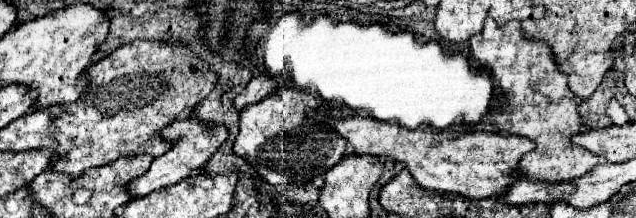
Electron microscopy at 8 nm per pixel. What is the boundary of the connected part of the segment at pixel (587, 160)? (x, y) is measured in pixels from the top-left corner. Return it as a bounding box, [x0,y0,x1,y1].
[470,17,600,183]

